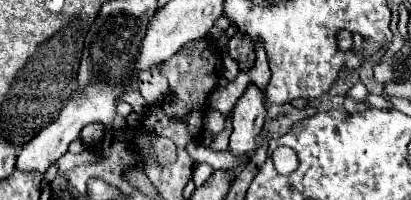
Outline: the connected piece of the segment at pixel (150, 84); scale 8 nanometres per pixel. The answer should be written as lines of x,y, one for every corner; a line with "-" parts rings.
161,64
138,74
138,89
149,105
162,104
170,91
167,79
160,73

